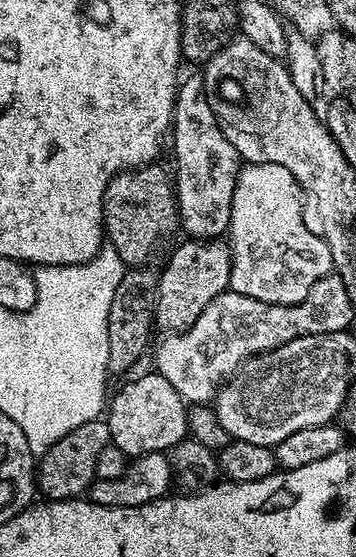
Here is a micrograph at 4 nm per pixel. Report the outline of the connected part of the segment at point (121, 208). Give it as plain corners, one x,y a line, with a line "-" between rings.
160,165
137,167
114,175
103,198
103,226
106,242
128,268
148,262
155,246
177,227
177,200
172,176

